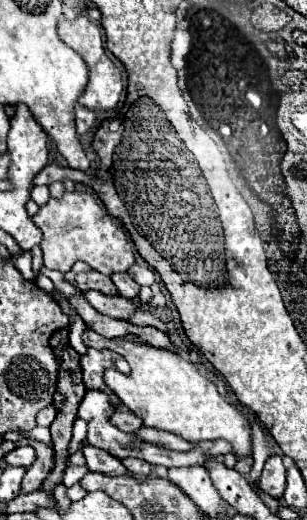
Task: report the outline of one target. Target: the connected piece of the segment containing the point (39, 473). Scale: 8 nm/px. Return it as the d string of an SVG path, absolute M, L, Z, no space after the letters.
M22 439L16 445L32 445L38 453L34 465L28 467L28 471L24 475L24 483L22 483L20 493L38 491L42 487L42 481L46 481L50 469L54 469L54 451L36 439Z

